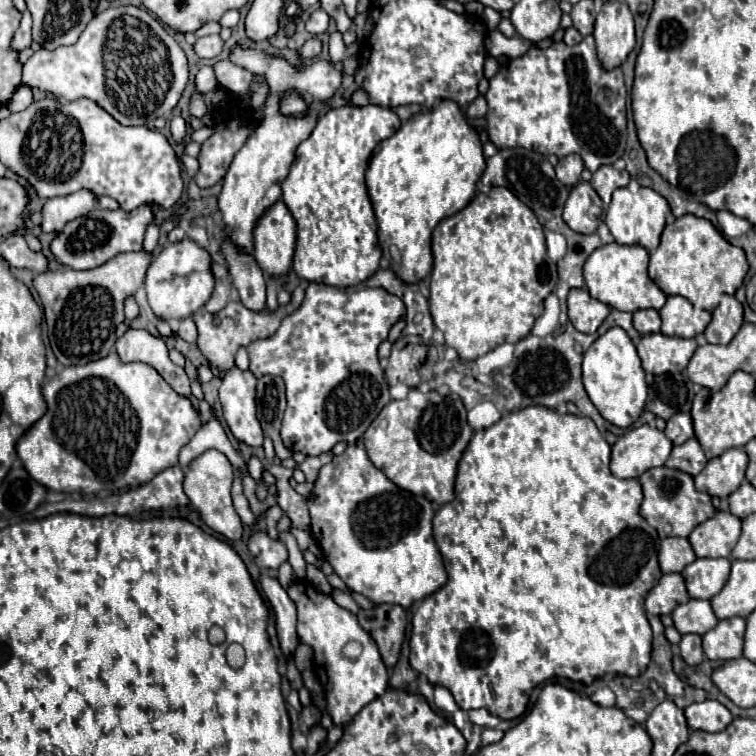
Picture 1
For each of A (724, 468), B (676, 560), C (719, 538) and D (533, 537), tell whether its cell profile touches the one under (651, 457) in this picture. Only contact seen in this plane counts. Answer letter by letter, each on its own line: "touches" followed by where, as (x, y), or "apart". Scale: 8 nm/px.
A: apart
B: apart
C: apart
D: touches (610, 468)

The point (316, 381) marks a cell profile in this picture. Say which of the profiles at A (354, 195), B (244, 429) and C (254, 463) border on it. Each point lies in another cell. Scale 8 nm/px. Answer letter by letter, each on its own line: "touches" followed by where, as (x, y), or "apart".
A: touches (334, 285)
B: touches (253, 373)
C: apart

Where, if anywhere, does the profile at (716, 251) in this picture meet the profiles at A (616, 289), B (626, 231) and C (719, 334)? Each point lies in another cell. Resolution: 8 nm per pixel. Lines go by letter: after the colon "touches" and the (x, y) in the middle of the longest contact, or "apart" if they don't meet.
A: touches (657, 285)
B: touches (660, 237)
C: touches (720, 298)

